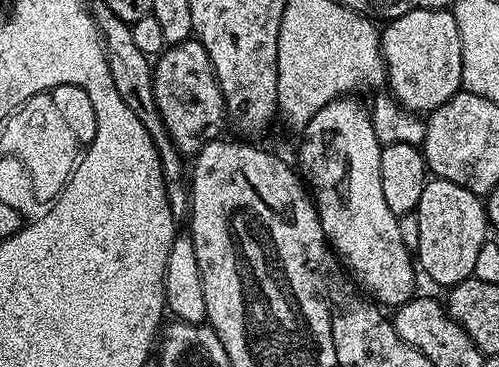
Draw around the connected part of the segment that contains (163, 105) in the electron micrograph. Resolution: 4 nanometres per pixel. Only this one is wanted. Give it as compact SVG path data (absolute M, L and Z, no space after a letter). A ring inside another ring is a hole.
M193 37L184 40L183 43L171 44L164 54L155 60L152 68L154 77L154 101L158 101L158 109L174 145L185 157L194 157L200 152L205 143L217 138L220 131L226 127L226 112L224 110L224 98L220 82L216 80L216 74L212 68L210 57L206 49L200 44L200 40Z

